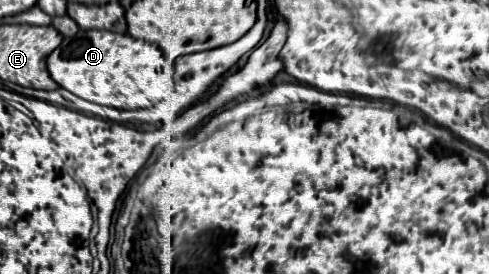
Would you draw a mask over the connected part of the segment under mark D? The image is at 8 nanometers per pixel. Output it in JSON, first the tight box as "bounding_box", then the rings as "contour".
{"bounding_box":[48,31,172,109],"contour":[[[78,31],[48,57],[50,77],[66,91],[114,109],[148,109],[172,93],[172,63],[146,41],[112,31]]]}

